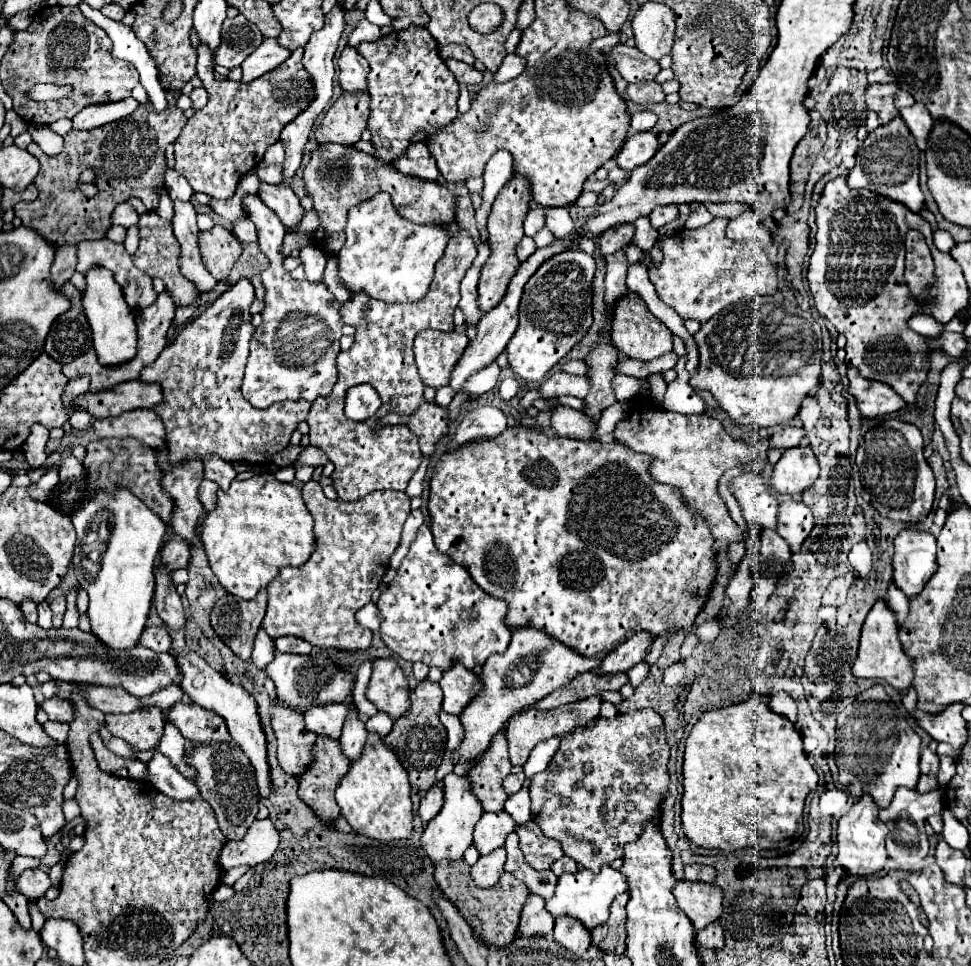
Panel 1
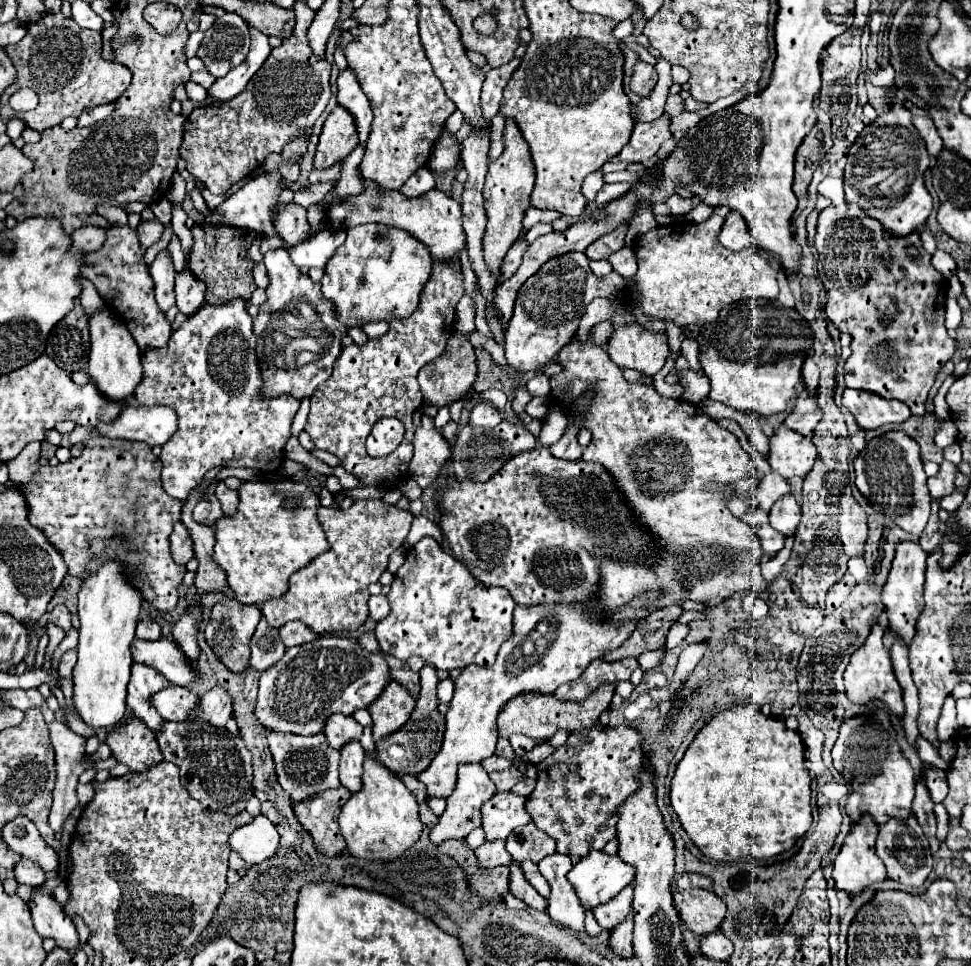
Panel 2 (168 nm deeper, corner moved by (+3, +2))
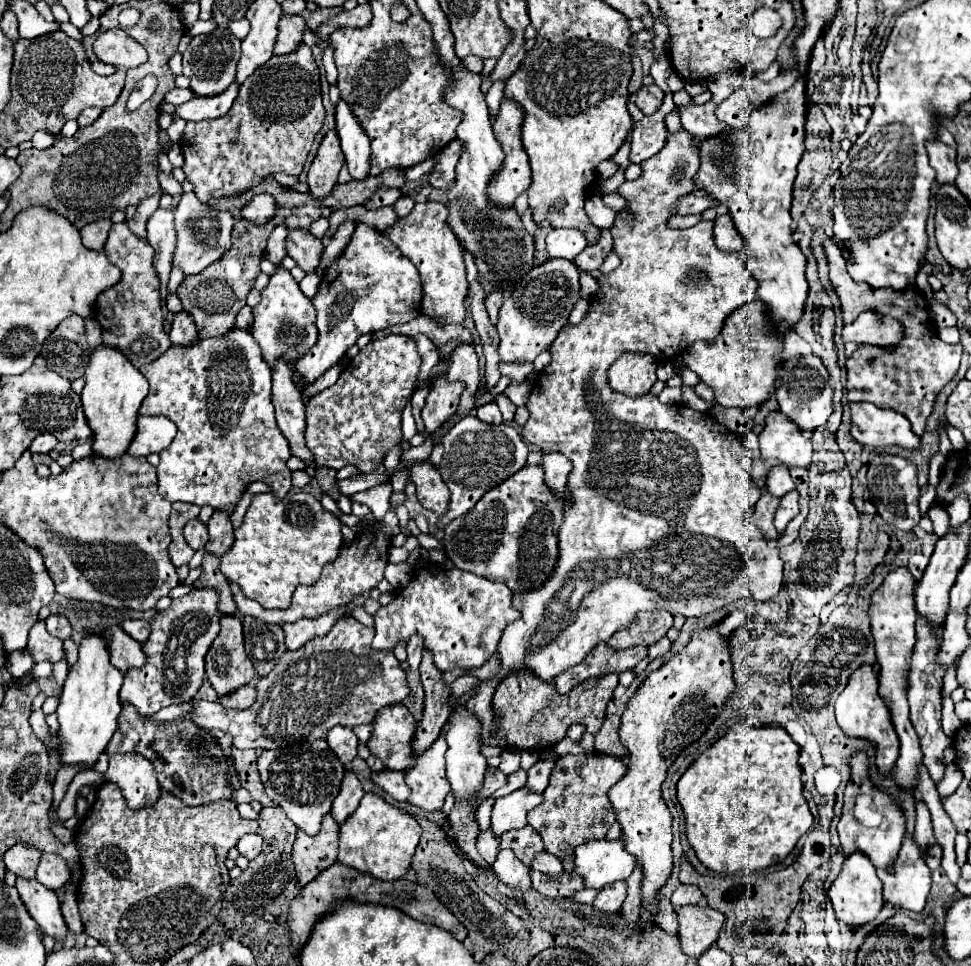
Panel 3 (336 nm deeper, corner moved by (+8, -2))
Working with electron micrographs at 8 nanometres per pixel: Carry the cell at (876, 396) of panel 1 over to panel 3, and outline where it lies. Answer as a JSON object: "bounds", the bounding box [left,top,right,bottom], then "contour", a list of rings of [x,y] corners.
{"bounds":[850,403,920,453],"contour":[[[860,403],[860,405],[850,405],[852,409],[852,437],[860,443],[860,445],[868,445],[878,453],[884,453],[886,447],[902,447],[902,449],[918,449],[920,447],[920,439],[912,433],[908,419],[892,409],[880,409],[872,403]]]}

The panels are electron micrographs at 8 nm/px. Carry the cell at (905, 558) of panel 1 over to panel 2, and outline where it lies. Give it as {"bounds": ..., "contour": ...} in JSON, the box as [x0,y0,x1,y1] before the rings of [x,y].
{"bounds":[883,541,927,643],"contour":[[[911,541],[899,543],[895,549],[895,559],[889,571],[889,579],[883,587],[883,605],[889,613],[889,625],[893,625],[893,631],[899,633],[905,639],[905,643],[913,639],[915,621],[923,611],[923,583],[927,569],[925,561],[927,561],[927,553],[919,543],[911,543]]]}

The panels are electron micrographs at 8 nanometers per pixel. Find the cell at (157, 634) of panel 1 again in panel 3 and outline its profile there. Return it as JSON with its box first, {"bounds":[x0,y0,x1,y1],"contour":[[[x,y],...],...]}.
{"bounds":[120,619,150,643],"contour":[[[128,619],[128,621],[122,621],[120,627],[122,627],[132,639],[136,639],[136,641],[140,641],[140,643],[144,643],[144,641],[150,637],[150,623],[144,621],[144,619],[134,619],[134,621]]]}

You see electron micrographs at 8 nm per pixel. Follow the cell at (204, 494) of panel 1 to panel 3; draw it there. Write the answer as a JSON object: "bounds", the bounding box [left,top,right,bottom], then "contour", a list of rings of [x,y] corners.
{"bounds":[184,519,208,551],"contour":[[[198,519],[188,521],[188,525],[184,527],[184,539],[186,539],[186,543],[188,543],[194,551],[202,549],[202,547],[206,545],[206,541],[208,541],[208,529],[206,529],[206,525],[200,523]]]}

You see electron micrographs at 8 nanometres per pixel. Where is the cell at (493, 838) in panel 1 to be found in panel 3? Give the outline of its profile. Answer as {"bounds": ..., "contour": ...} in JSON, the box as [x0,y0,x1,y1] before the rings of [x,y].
{"bounds":[492,787,544,835],"contour":[[[526,787],[516,789],[514,793],[496,799],[494,811],[492,811],[492,831],[502,835],[510,829],[526,827],[528,811],[540,805],[542,801],[544,801],[542,793],[532,793]]]}

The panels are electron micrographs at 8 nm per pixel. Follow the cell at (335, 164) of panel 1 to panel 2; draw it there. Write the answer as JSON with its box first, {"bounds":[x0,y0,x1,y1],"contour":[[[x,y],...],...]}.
{"bounds":[327,179,465,261],"contour":[[[363,179],[363,193],[359,195],[347,195],[347,197],[335,197],[329,205],[327,205],[327,223],[329,229],[339,231],[339,229],[351,229],[359,223],[385,223],[385,225],[393,225],[399,229],[409,231],[413,237],[417,237],[419,241],[423,241],[429,251],[431,257],[435,261],[447,261],[447,259],[457,259],[461,249],[465,247],[465,233],[463,233],[463,225],[461,225],[461,205],[449,197],[447,193],[439,191],[439,189],[431,189],[421,197],[405,197],[399,191],[389,191],[389,189],[381,189],[381,185],[377,185],[371,179]]]}

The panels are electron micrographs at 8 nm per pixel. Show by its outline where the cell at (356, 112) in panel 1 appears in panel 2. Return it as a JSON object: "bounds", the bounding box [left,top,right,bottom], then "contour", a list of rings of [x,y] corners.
{"bounds":[315,105,359,169],"contour":[[[335,105],[329,117],[323,123],[323,131],[319,135],[319,145],[315,153],[315,167],[325,169],[339,159],[345,159],[355,145],[359,143],[357,123],[345,107]]]}

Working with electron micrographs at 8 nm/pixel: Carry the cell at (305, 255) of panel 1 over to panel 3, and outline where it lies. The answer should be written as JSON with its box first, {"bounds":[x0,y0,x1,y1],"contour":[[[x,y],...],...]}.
{"bounds":[300,273,320,299],"contour":[[[312,273],[312,275],[306,275],[306,277],[300,281],[300,289],[304,291],[304,295],[306,295],[308,299],[312,299],[312,297],[316,295],[316,291],[318,291],[318,285],[320,285],[320,277],[318,277],[316,273]]]}

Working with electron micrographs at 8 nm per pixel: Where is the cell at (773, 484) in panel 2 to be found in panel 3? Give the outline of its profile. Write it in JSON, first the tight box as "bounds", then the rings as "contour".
{"bounds":[766,467,796,497],"contour":[[[772,467],[772,471],[766,477],[766,485],[770,493],[776,493],[776,497],[782,497],[796,487],[786,467]]]}

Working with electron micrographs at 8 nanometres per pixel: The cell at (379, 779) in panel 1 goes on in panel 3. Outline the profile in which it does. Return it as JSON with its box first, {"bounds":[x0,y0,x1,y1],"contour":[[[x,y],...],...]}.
{"bounds":[338,793,422,881],"contour":[[[366,793],[358,809],[340,827],[338,861],[348,867],[354,867],[358,873],[372,875],[382,881],[400,879],[410,869],[420,833],[422,829],[412,815],[388,805],[376,793]]]}

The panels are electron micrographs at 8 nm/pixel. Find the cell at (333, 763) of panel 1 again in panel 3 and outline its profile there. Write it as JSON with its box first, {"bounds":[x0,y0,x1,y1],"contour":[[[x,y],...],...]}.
{"bounds":[292,815,340,885],"contour":[[[332,815],[324,817],[324,825],[316,837],[308,837],[306,833],[298,831],[292,849],[292,863],[300,885],[310,883],[320,871],[336,863],[338,831],[340,829],[332,821]]]}

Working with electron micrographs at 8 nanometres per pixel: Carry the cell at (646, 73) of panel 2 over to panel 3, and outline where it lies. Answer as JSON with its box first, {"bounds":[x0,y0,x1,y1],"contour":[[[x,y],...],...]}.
{"bounds":[636,85,664,117],"contour":[[[650,85],[650,87],[642,87],[638,93],[636,93],[636,105],[640,107],[640,111],[648,117],[652,113],[656,113],[660,109],[664,101],[664,93],[658,85]]]}

